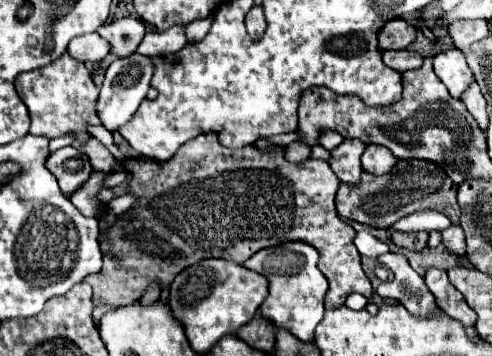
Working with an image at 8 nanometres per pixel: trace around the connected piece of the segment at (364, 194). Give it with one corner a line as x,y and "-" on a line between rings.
398,160
394,164
394,168
384,176
374,176
374,174
362,172
360,184
348,186
342,182
338,188
338,194
336,194
336,210
338,210
340,218
370,224
374,228
386,228
386,224
394,224
400,218
414,214
414,212
422,212
426,208
442,212
452,220
453,228
459,228
459,233
441,233
442,243
446,244
446,248
450,252
464,256
466,241
463,231
460,231
462,210
456,200
456,190
458,190
458,186
448,178
448,174
440,166
436,166
436,162

